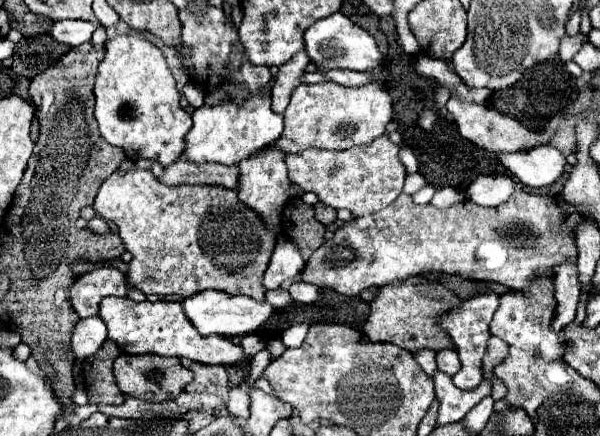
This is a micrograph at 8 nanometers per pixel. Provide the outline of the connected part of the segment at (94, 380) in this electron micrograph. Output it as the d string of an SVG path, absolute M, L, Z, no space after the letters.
M105 340L101 350L83 362L83 380L91 404L123 404L125 396L113 376L113 360L121 354L113 340Z

